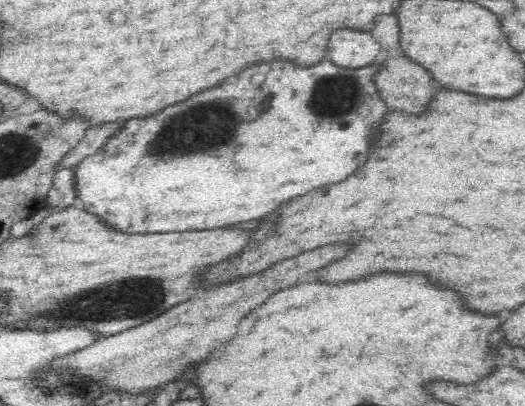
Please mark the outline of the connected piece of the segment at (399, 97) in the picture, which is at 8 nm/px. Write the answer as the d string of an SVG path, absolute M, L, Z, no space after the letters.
M406 57L381 61L380 71L374 82L388 109L414 115L424 113L432 97L440 89L434 79L430 87L430 73L422 65Z

